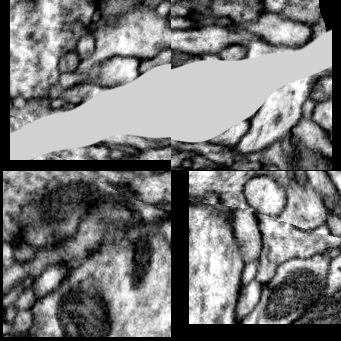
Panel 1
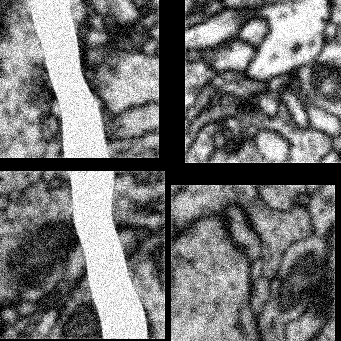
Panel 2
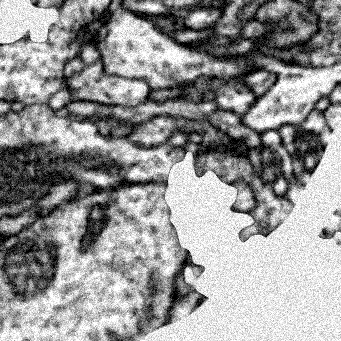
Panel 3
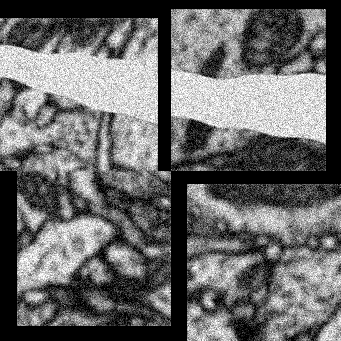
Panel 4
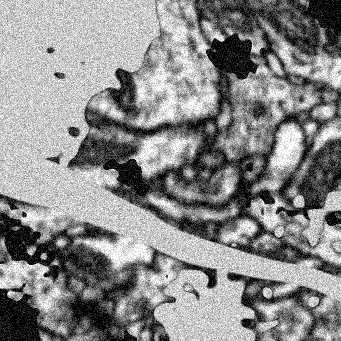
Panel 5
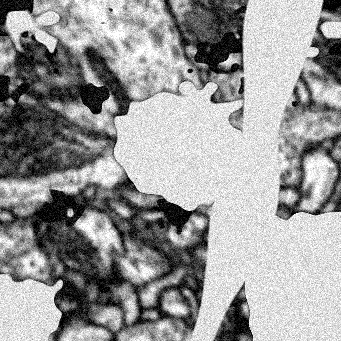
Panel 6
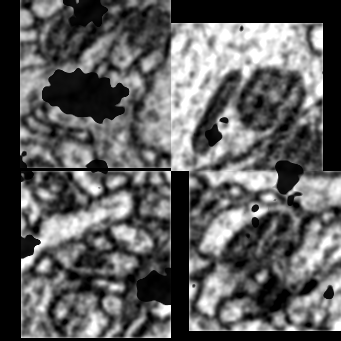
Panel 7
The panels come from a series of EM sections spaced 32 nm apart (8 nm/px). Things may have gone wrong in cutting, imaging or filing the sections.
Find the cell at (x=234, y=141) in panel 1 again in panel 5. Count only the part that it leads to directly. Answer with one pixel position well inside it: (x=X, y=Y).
(x=233, y=234)

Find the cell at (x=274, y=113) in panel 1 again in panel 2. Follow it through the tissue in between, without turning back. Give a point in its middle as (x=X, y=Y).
(x=294, y=39)

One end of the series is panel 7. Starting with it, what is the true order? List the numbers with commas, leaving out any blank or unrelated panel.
7, 6, 5, 4, 3, 2, 1

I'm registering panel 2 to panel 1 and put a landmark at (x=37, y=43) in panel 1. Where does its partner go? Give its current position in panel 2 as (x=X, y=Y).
(x=15, y=117)

